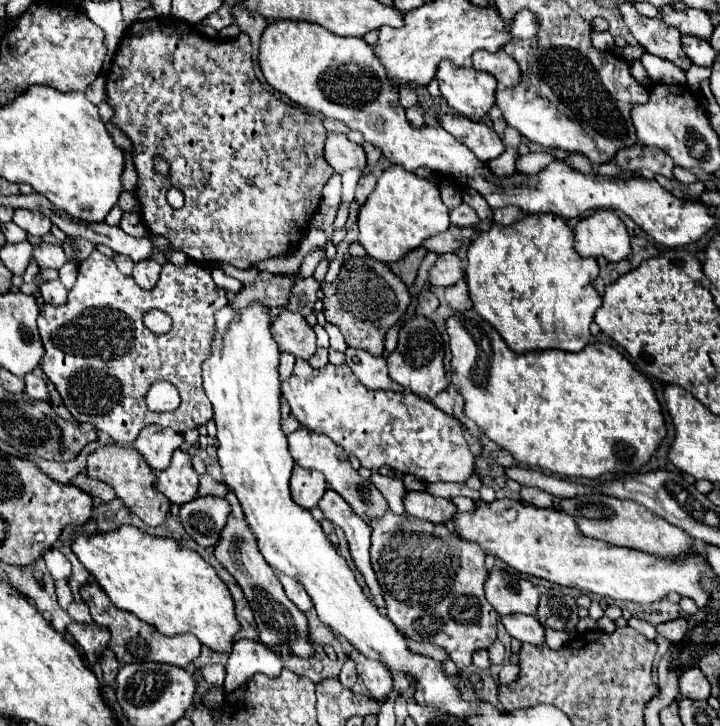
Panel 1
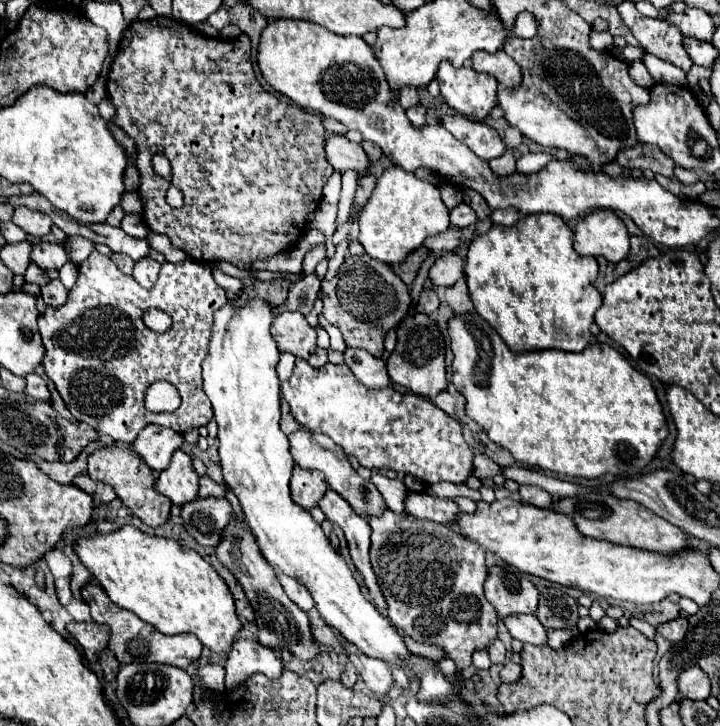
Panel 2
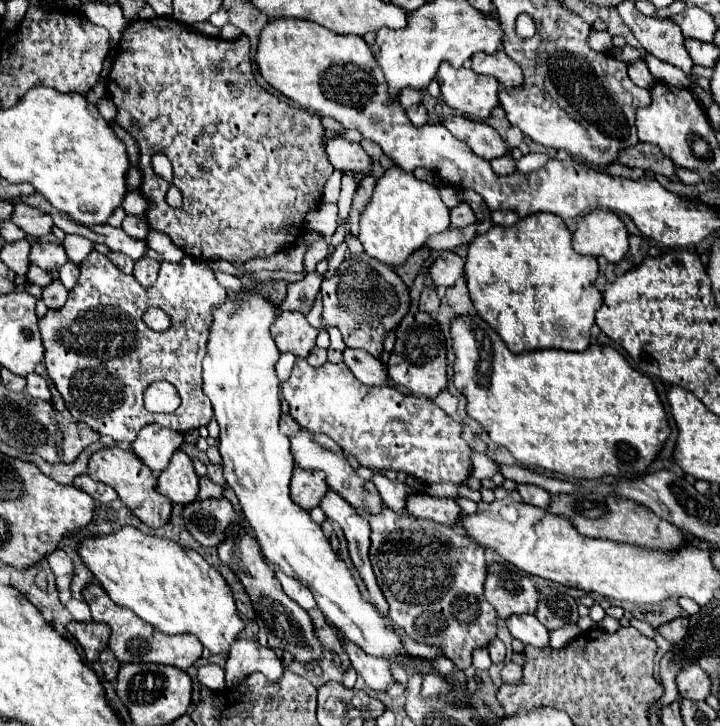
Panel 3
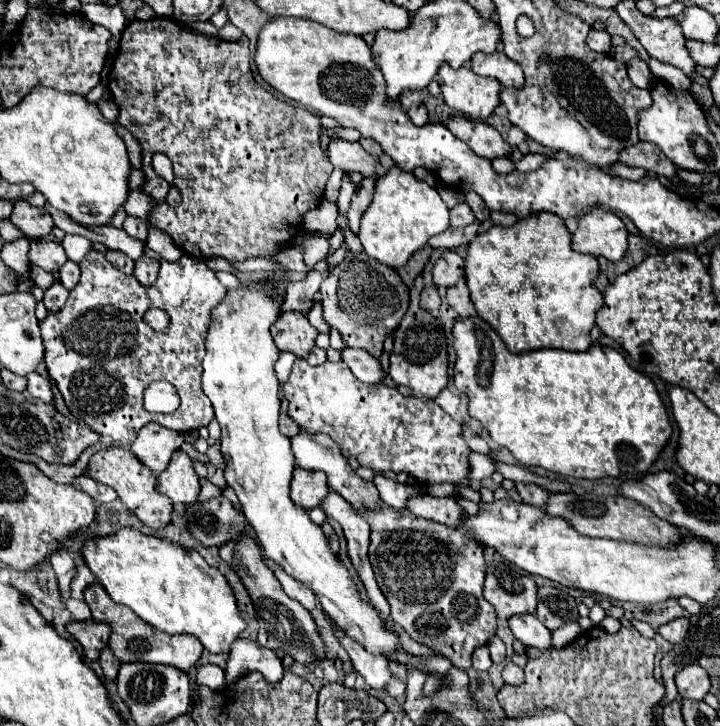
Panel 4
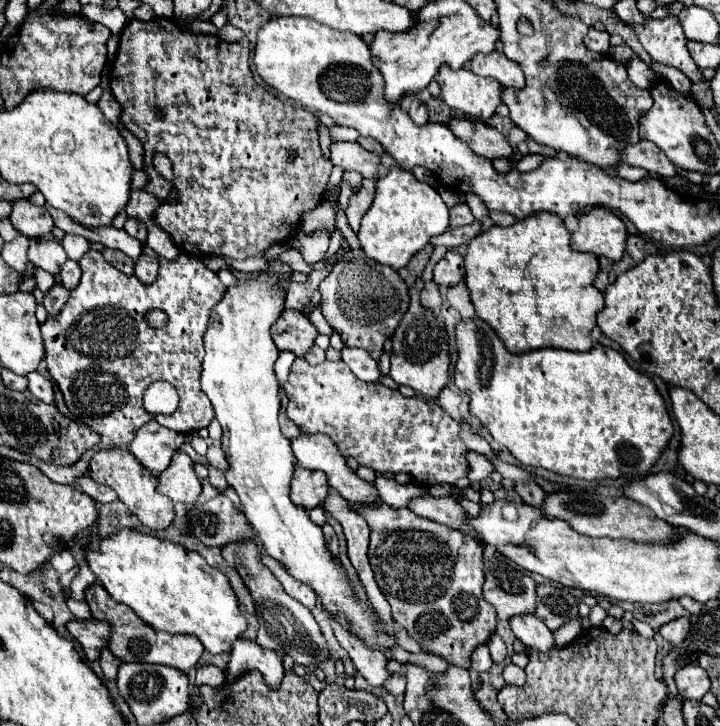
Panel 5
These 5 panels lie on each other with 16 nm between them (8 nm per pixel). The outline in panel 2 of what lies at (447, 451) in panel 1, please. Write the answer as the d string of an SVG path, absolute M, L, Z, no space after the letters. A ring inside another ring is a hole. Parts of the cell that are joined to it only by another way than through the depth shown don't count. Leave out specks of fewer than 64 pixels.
M296 360L290 380L282 384L282 396L290 404L290 414L298 424L310 432L322 432L330 436L342 450L356 456L360 466L370 470L394 470L412 474L424 484L434 482L466 482L472 474L472 450L462 436L462 426L450 418L444 410L426 398L414 394L402 394L394 388L368 388L364 386L346 364L324 364L324 368L312 368L306 360Z

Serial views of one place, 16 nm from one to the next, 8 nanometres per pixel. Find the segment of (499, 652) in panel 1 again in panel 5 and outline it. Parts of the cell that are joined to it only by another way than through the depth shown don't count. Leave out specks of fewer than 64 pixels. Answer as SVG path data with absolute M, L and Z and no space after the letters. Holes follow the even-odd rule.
M494 634L488 640L488 648L490 648L490 654L492 654L494 662L502 662L506 658L506 644L504 644L504 640L498 634Z

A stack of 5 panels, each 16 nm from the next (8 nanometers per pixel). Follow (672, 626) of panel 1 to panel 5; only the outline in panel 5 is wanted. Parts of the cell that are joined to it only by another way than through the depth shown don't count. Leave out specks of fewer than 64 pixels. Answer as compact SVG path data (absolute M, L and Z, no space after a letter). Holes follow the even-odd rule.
M676 618L676 620L668 622L668 624L664 624L664 626L660 628L660 634L662 634L662 638L668 640L670 644L678 646L678 644L686 638L688 630L690 630L690 620L688 620L688 618Z

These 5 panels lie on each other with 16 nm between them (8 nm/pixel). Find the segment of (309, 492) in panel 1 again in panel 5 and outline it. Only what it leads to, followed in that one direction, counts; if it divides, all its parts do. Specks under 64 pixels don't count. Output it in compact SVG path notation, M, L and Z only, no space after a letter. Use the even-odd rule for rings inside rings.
M294 468L294 478L290 484L290 500L306 510L322 506L328 496L328 482L324 472Z

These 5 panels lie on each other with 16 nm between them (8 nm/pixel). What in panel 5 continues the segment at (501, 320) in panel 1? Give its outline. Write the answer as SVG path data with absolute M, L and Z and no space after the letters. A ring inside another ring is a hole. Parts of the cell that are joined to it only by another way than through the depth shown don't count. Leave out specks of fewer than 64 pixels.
M536 212L508 228L492 226L478 234L468 244L464 264L466 286L476 316L500 336L510 354L522 354L536 348L564 348L578 352L592 348L590 332L596 326L596 314L604 308L604 296L594 286L598 258L588 252L574 252L570 248L570 232L558 216L552 216L552 212Z

